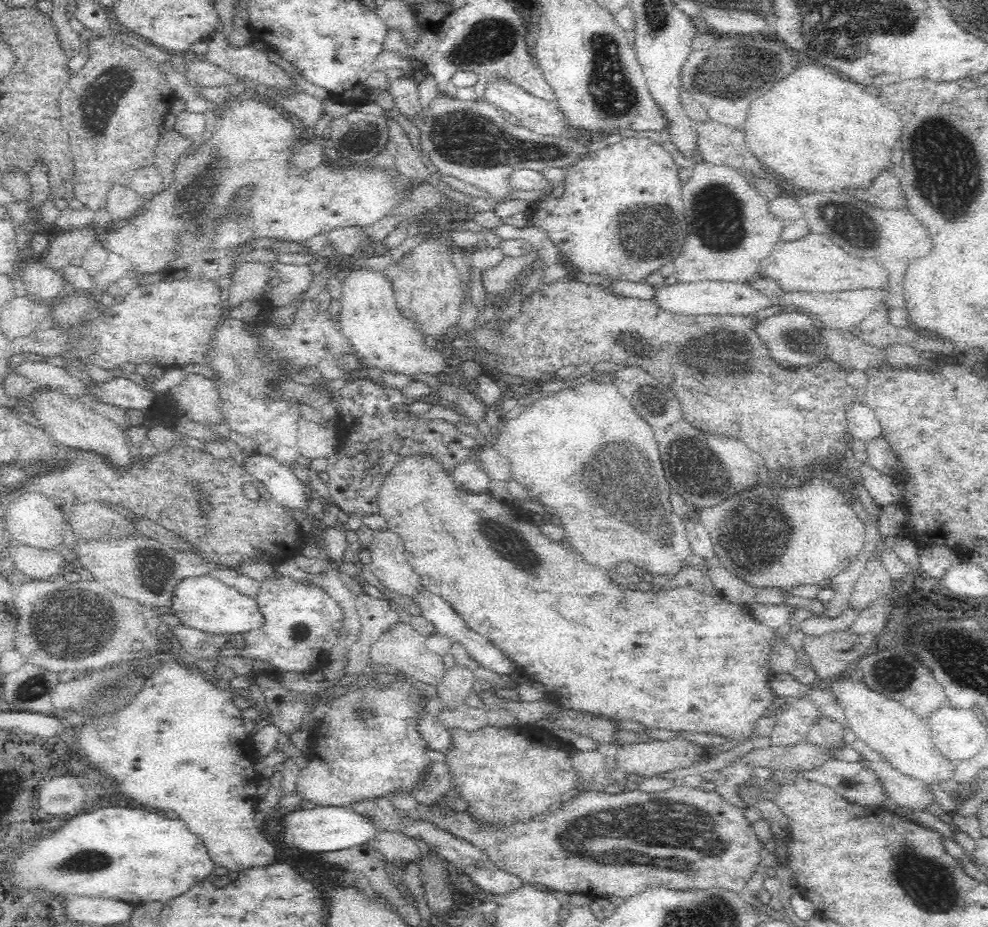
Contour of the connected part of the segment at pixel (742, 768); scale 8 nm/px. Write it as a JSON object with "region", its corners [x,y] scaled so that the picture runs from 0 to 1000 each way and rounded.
{"region":[[[750,819],[729,832],[715,833],[713,843],[722,844],[725,847],[724,854],[737,867],[743,869],[746,850],[755,841],[759,841],[761,835],[761,826]]]}

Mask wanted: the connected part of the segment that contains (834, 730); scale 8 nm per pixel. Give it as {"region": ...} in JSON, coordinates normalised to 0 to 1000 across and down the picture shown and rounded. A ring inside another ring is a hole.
{"region":[[[832,770],[816,791],[815,800],[830,809],[838,810],[840,818],[844,818],[844,813],[848,813],[848,810],[857,804],[854,800],[854,785],[846,779],[846,776],[842,777]]]}

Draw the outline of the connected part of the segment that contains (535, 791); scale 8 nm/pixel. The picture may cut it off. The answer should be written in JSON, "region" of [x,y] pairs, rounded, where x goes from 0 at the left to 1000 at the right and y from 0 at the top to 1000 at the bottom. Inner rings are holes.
{"region":[[[516,782],[512,785],[490,783],[474,792],[467,787],[455,787],[461,799],[461,809],[449,814],[450,825],[457,838],[457,850],[467,852],[468,862],[474,865],[474,876],[485,885],[512,889],[512,887],[534,887],[540,880],[549,881],[568,864],[571,854],[587,846],[588,835],[580,824],[579,806],[562,796],[557,790],[540,786],[536,782]]]}

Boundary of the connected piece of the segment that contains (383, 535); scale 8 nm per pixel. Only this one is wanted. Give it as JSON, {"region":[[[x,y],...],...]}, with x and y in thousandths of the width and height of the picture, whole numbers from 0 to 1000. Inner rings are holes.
{"region":[[[391,570],[387,573],[380,573],[378,576],[378,584],[370,590],[376,598],[377,606],[371,609],[378,620],[383,626],[386,635],[393,634],[396,638],[416,643],[424,635],[425,622],[418,616],[410,600],[408,583],[395,571]]]}

